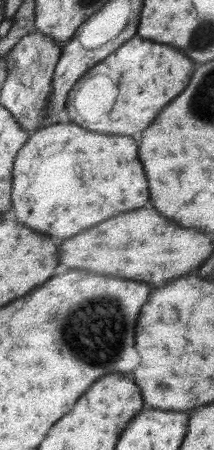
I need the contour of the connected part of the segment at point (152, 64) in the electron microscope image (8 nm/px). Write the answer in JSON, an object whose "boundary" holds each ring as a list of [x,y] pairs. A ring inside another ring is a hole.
{"boundary":[[[133,37],[121,51],[115,51],[104,61],[92,67],[84,75],[85,79],[77,82],[69,92],[66,110],[71,123],[115,135],[135,135],[145,131],[161,109],[181,95],[195,73],[195,61],[187,55],[169,45],[141,37]]]}

